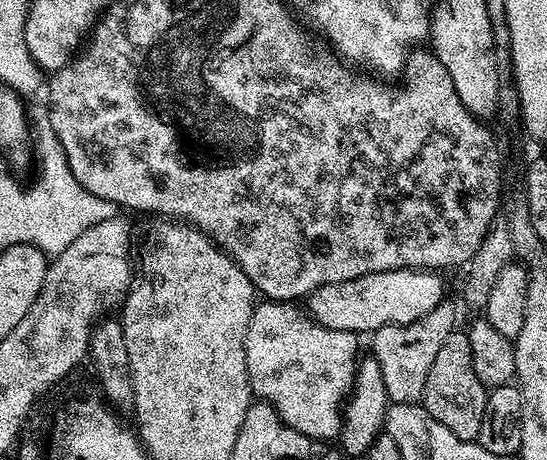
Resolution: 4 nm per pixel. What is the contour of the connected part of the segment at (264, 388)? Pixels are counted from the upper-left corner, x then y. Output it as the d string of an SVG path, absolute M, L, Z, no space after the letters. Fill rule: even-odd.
M261 302L254 307L245 339L245 369L249 375L249 387L258 401L276 410L277 419L288 428L302 432L309 439L333 442L340 437L343 405L353 390L353 380L357 376L359 336L355 332L325 328L302 309L301 312L289 302Z

